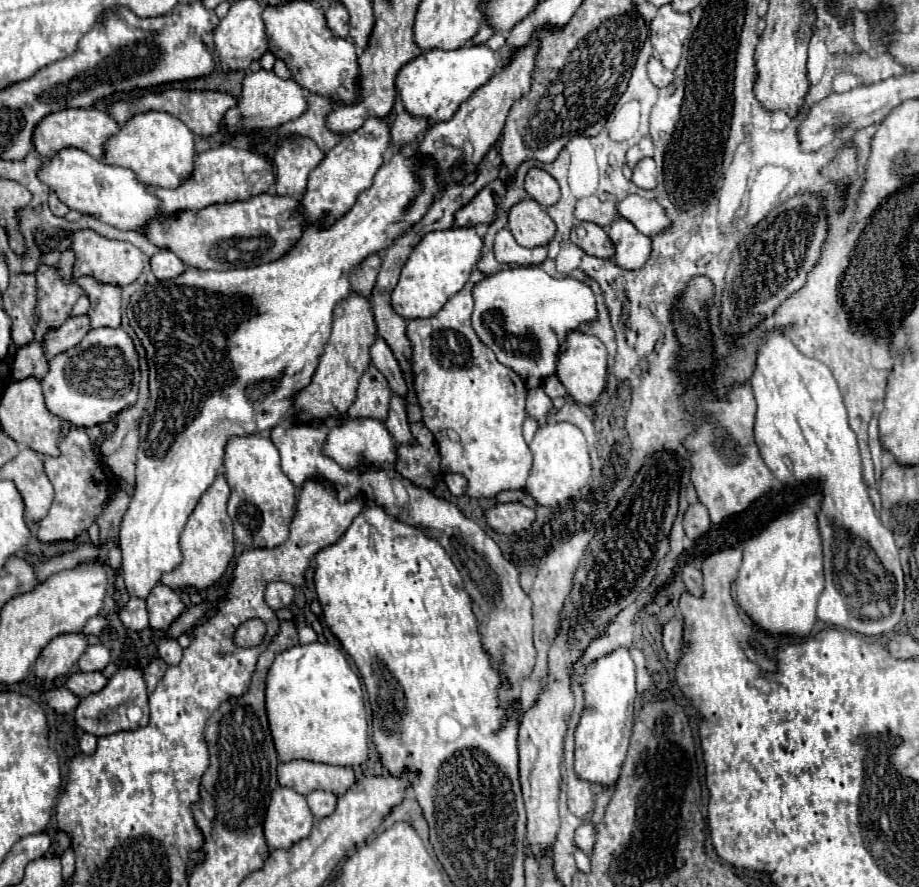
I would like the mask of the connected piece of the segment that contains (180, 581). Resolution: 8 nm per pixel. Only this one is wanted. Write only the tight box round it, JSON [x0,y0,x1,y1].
[163,473,235,589]

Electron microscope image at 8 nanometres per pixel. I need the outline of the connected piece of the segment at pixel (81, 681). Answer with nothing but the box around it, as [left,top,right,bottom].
[67,673,107,699]

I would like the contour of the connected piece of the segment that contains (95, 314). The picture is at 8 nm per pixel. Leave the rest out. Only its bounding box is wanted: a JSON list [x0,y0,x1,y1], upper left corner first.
[77,277,121,327]

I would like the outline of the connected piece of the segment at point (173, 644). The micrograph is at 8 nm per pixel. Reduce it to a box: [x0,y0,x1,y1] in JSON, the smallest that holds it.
[153,633,181,665]

